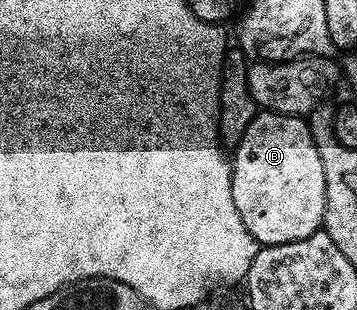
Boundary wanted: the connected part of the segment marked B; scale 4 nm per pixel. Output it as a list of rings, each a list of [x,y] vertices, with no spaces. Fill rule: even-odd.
[[[260,110],[255,114],[249,129],[245,129],[239,146],[233,151],[231,188],[233,205],[237,205],[237,213],[241,213],[245,229],[249,229],[256,243],[262,246],[272,247],[289,241],[301,241],[320,230],[325,213],[325,169],[321,169],[321,157],[317,153],[317,145],[313,145],[308,120],[276,111]]]

